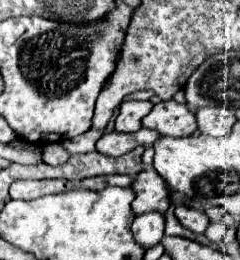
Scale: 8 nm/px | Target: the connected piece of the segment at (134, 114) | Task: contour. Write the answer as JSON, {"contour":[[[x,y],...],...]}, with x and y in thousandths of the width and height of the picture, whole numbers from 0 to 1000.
{"contour":[[[513,388],[504,427],[479,458],[479,504],[554,512],[588,496],[588,458],[638,419],[629,388]]]}

